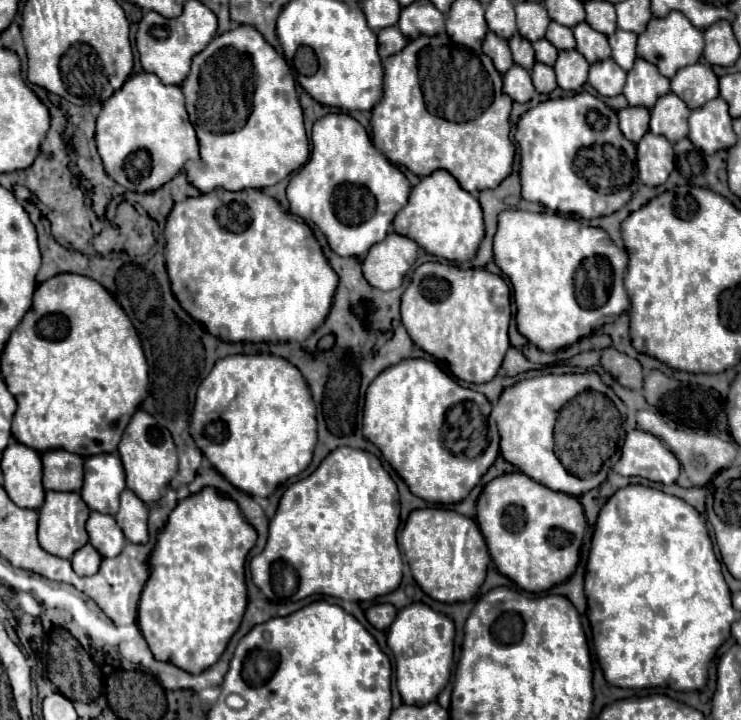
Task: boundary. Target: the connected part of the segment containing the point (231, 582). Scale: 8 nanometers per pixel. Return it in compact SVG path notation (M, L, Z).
M211 488L181 500L171 512L165 530L159 534L157 546L151 560L151 576L141 592L139 600L139 630L147 640L155 660L175 664L185 672L203 672L213 666L223 654L229 638L237 632L245 606L247 606L247 588L245 588L245 558L255 546L257 532L243 518L233 500L223 500L215 496Z

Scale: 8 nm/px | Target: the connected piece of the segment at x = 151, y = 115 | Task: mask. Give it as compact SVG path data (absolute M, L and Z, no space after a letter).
M149 72L131 76L123 88L103 104L97 116L95 142L105 172L131 192L159 190L181 172L187 160L199 156L195 128L189 122L181 88L163 84Z

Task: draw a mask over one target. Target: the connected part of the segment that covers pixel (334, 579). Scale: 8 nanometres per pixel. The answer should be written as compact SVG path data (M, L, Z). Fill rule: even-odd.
M341 446L341 448L333 450L319 464L319 468L311 476L307 476L307 478L291 484L285 490L285 494L283 494L283 498L279 502L277 514L273 516L273 520L269 524L267 546L265 546L265 550L261 554L253 556L253 560L249 562L253 582L265 594L265 598L271 600L271 602L299 602L299 600L303 600L307 596L313 596L313 594L325 594L325 596L333 596L333 598L341 598L341 600L351 600L351 602L363 602L363 600L373 600L377 596L385 596L385 594L397 590L397 586L401 584L403 560L401 560L401 550L397 546L397 528L399 528L399 494L397 494L397 486L391 480L391 476L385 472L385 468L381 466L379 458L373 456L371 452L363 452L363 450Z

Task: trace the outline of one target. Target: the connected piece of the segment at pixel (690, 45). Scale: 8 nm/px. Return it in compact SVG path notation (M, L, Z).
M671 12L665 18L651 18L647 30L639 34L637 56L655 64L665 78L673 78L679 68L695 64L703 54L703 32L697 30L681 12Z

